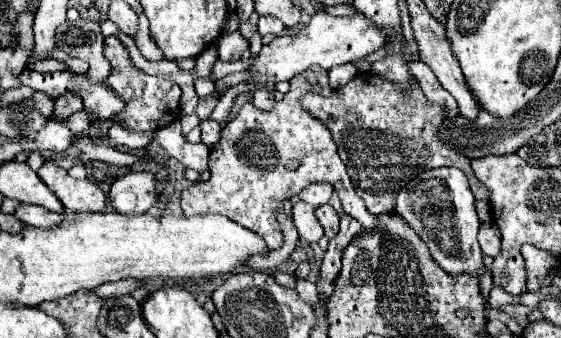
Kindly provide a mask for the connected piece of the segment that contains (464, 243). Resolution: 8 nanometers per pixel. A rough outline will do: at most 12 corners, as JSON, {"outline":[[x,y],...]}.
{"outline":[[434,168],[396,214],[446,272],[482,276],[468,178]]}

